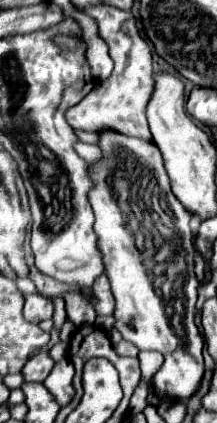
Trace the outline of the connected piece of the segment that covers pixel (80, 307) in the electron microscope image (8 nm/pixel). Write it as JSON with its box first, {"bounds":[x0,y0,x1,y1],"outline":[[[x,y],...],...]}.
{"bounds":[66,291,96,327],"outline":[[[78,291],[66,293],[66,313],[68,313],[70,321],[74,321],[78,327],[80,325],[92,325],[96,319],[94,307]]]}

